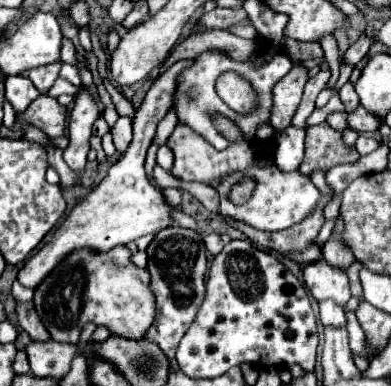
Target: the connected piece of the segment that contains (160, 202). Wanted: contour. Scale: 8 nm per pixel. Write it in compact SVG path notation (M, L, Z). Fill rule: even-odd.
M179 60L165 74L161 74L155 80L155 84L149 88L143 104L137 108L137 114L133 120L133 142L127 148L125 156L109 168L107 176L99 182L99 186L95 186L85 198L81 198L77 202L77 206L67 214L65 222L55 230L51 240L37 254L33 254L27 260L27 264L19 270L17 278L23 286L35 290L51 274L51 270L59 262L63 262L73 250L87 248L93 252L107 252L113 246L133 242L145 234L157 234L159 230L173 224L171 216L169 216L169 212L173 208L165 202L161 190L149 182L143 164L145 164L147 148L151 146L151 142L155 138L157 124L163 120L163 116L173 106L173 94L177 92L177 76L185 68L193 66L193 62L195 60Z

